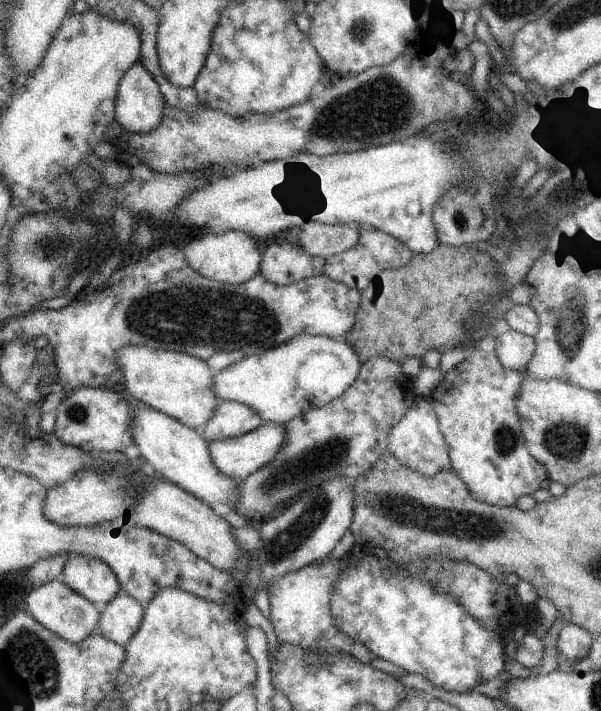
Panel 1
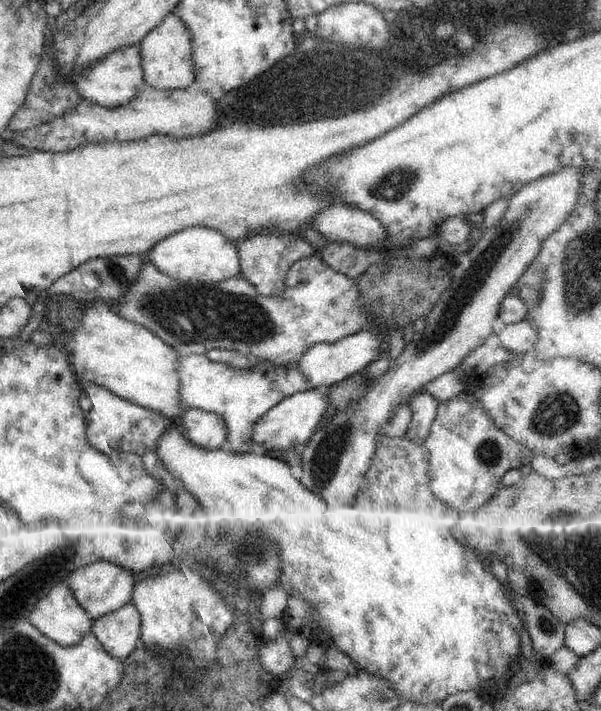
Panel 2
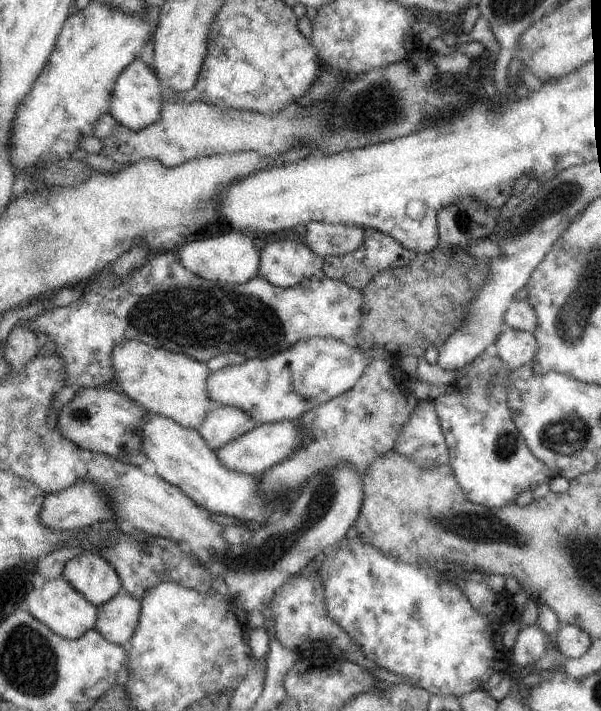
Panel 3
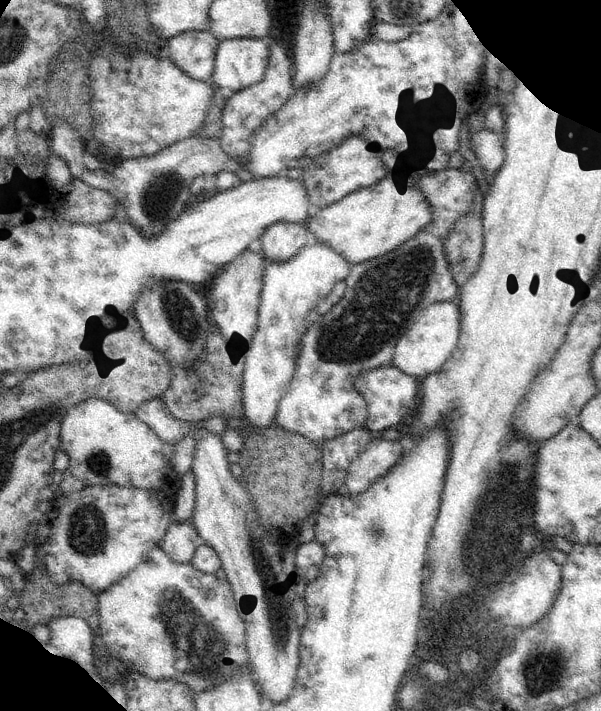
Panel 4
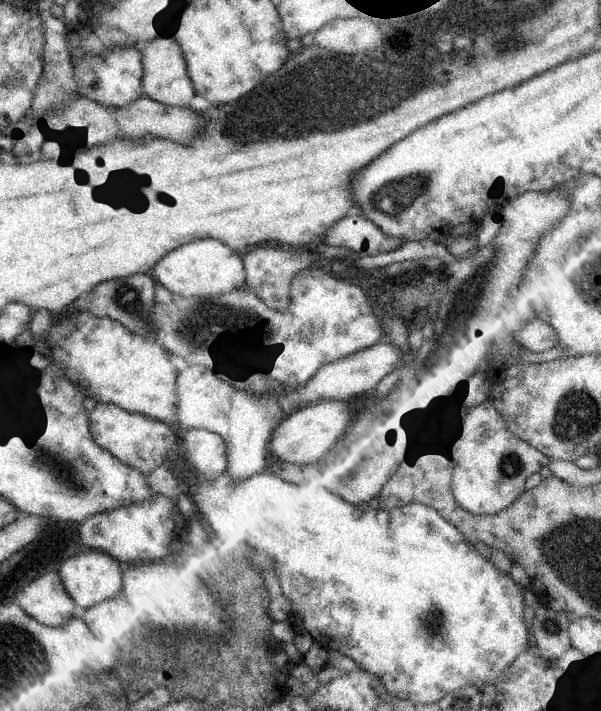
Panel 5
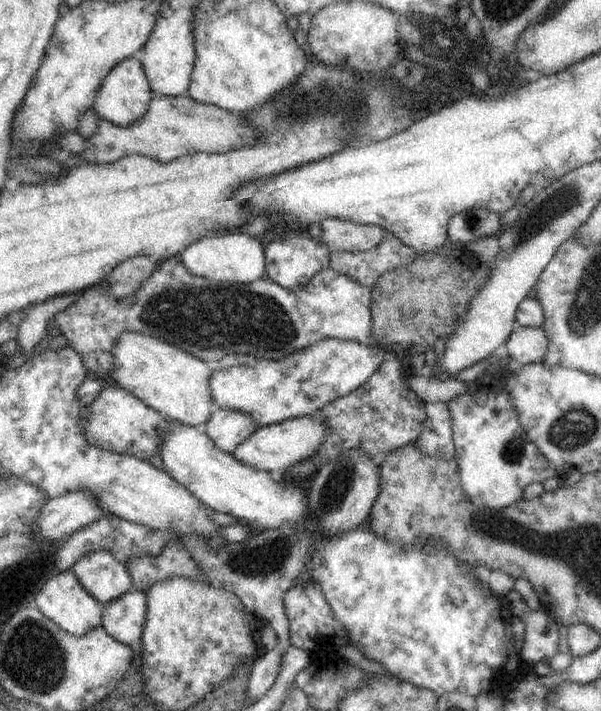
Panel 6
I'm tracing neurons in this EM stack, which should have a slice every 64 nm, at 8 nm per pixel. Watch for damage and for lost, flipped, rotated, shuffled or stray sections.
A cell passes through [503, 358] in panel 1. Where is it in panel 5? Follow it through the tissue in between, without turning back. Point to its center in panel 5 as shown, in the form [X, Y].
[534, 336]

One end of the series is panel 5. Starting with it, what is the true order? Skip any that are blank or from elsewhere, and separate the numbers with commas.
5, 2, 4, 6, 3, 1

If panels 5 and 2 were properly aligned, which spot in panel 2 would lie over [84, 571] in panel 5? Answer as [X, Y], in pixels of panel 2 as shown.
[93, 581]

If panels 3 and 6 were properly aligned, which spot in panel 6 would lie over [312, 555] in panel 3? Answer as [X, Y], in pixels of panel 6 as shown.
[320, 554]

